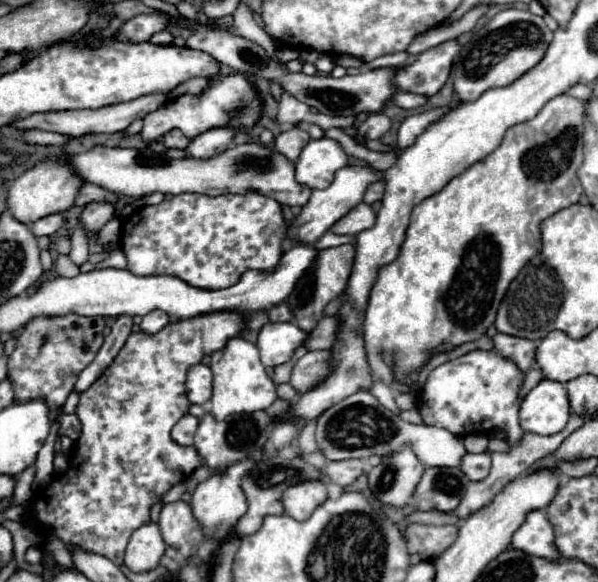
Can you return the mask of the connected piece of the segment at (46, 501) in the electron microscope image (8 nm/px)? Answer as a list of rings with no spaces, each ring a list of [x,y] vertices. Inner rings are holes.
[[[217,312],[167,324],[157,334],[131,334],[111,366],[89,386],[89,390],[81,392],[75,414],[79,416],[83,430],[75,446],[73,464],[63,478],[51,482],[31,502],[33,516],[47,524],[49,532],[59,536],[67,548],[81,546],[83,550],[101,554],[121,566],[129,536],[133,530],[149,522],[151,504],[161,502],[161,496],[173,484],[189,478],[189,474],[203,464],[203,458],[193,446],[181,446],[173,442],[171,428],[189,412],[191,406],[185,394],[185,378],[189,366],[201,362],[205,354],[213,354],[213,350],[225,346],[225,338],[241,334],[243,316],[245,314],[239,312]]]

